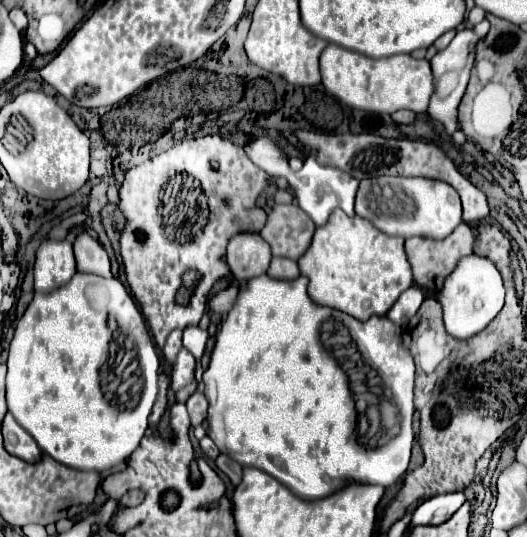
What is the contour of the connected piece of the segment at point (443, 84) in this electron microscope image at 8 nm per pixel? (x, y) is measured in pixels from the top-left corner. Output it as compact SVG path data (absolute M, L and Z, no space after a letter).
M458 30L456 38L450 42L450 46L446 50L438 52L430 62L432 64L432 74L434 74L434 94L430 98L430 106L428 106L426 114L430 116L430 120L440 122L444 128L458 124L458 106L460 106L460 100L466 92L470 68L474 64L472 44L476 44L476 42L478 42L478 38L474 36L474 32Z

